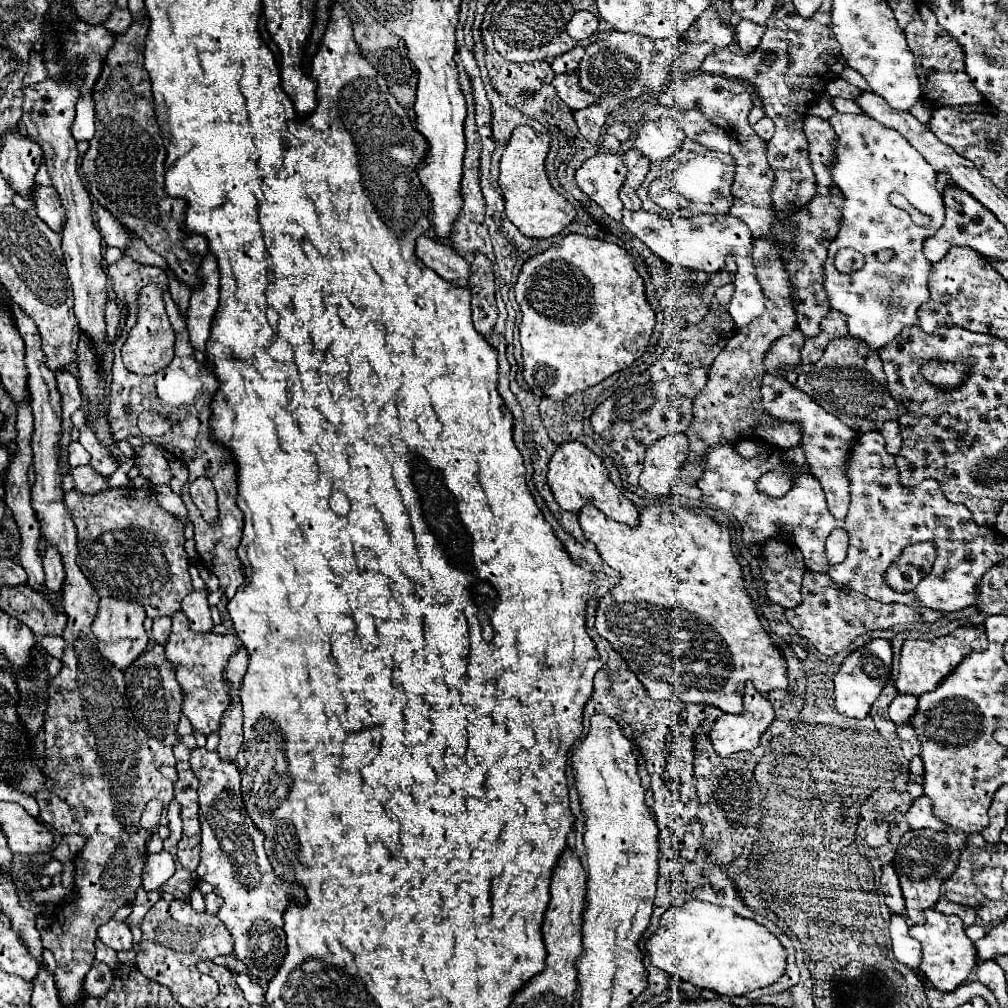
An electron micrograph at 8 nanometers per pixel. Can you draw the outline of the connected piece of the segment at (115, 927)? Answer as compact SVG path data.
M111 919L109 923L103 925L103 929L99 929L99 939L113 947L115 951L121 951L121 949L133 949L133 935L129 931L129 925L127 923L119 923L115 919Z

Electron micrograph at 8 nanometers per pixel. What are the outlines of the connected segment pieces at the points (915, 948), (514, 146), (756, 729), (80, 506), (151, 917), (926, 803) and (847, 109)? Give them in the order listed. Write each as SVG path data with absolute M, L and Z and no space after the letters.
M893 915L891 917L891 939L893 939L893 955L899 963L913 969L917 975L923 975L919 971L921 965L921 945L909 935L909 927L905 917Z
M517 127L503 151L499 187L505 197L505 213L509 221L525 235L533 239L545 239L559 235L575 217L573 205L561 197L549 183L545 173L545 157L549 153L549 135L537 133L531 127Z
M751 683L745 685L743 705L745 711L741 715L723 713L711 727L709 739L721 757L755 749L763 731L775 719L771 703Z
M149 485L149 491L135 489L135 487L121 487L121 489L107 489L95 495L85 495L73 489L65 495L65 505L71 509L73 521L77 527L79 569L85 573L91 585L95 585L101 597L109 595L109 597L135 601L145 607L151 619L173 615L179 611L183 597L193 591L191 575L189 575L189 561L183 549L183 543L185 543L183 525L175 515L159 507L157 489L153 485Z
M159 899L141 923L143 937L139 941L137 951L137 967L147 977L161 985L165 985L175 1001L183 1007L203 1007L217 993L209 993L211 981L197 971L197 961L217 955L229 955L231 949L231 935L227 933L225 925L211 913L197 913L189 903L183 901L163 901Z
M925 795L913 801L911 809L907 811L907 821L909 821L911 829L925 829L925 827L931 827L935 831L947 829L947 825L935 817L935 813L931 809L931 801Z
M825 95L825 97L827 97L827 99L831 99L831 103L835 105L835 109L837 109L839 113L863 113L855 101L847 101L847 99L833 99L833 97L829 97L829 95Z

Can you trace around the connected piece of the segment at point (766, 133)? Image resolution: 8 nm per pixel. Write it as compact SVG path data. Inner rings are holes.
M763 117L763 119L759 119L755 125L753 125L753 129L755 129L755 133L763 139L763 141L769 141L771 137L773 137L773 121L769 119L769 117Z

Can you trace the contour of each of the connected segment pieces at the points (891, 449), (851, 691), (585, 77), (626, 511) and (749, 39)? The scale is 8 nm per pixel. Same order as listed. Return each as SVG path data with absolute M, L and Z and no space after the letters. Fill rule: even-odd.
M887 421L881 428L880 433L885 439L887 452L894 456L898 455L902 446L900 424L897 421Z
M873 639L865 647L853 651L845 661L841 663L841 669L835 675L835 707L841 715L853 717L853 719L865 719L869 715L871 705L877 701L881 689L891 679L891 661L893 653L889 647L889 641L885 639Z
M621 31L599 33L597 41L585 47L585 57L579 63L579 85L585 91L599 97L597 105L575 111L575 121L579 125L581 135L587 141L597 143L601 139L603 125L611 111L617 111L625 101L637 99L639 95L645 93L659 91L663 83L669 83L673 79L671 65L677 55L677 45L679 41L671 41L671 39L659 41L659 39L643 37L639 33L621 33ZM641 55L647 57L647 61L639 61Z
M579 441L563 443L557 447L555 455L549 461L547 481L549 481L549 487L555 495L555 501L565 511L579 513L587 503L593 503L607 517L611 517L623 525L629 525L629 527L639 525L639 511L635 509L635 505L621 491L617 491L617 487L611 483L609 471L605 469L603 461Z
M745 19L739 21L735 27L735 37L737 37L737 43L743 53L751 53L759 45L763 33L765 33L765 27L755 25L751 21L745 21Z

